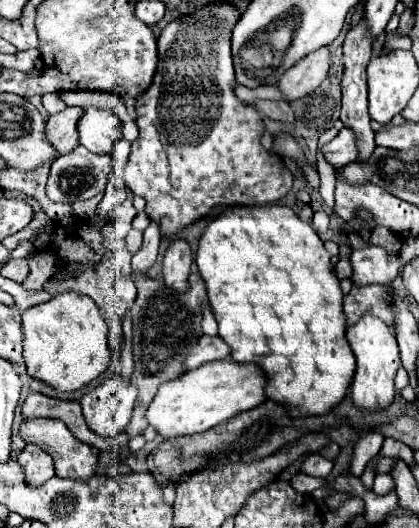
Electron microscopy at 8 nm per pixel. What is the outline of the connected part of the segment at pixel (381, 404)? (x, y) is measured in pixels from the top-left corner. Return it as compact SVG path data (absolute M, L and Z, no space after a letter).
M366 314L358 324L348 328L348 342L356 356L356 374L352 380L354 404L362 410L376 410L376 412L386 410L394 402L394 396L396 396L394 376L402 366L394 332L376 316Z

